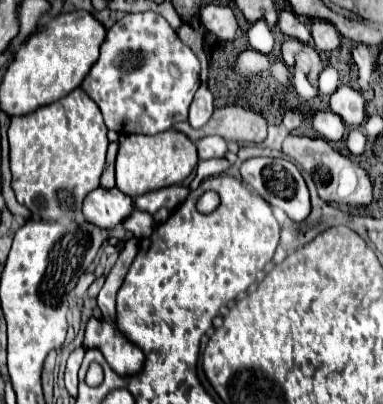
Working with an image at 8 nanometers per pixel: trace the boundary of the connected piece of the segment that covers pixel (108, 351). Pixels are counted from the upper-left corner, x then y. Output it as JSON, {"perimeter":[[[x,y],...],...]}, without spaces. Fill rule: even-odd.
{"perimeter":[[[128,239],[124,243],[124,249],[120,253],[120,259],[118,263],[114,265],[114,269],[110,271],[110,275],[106,277],[106,283],[104,287],[100,289],[98,293],[98,307],[102,311],[102,319],[90,319],[88,325],[86,325],[86,335],[84,335],[84,349],[100,349],[104,359],[108,361],[108,365],[116,371],[116,373],[122,373],[122,375],[130,375],[130,373],[138,373],[138,369],[142,369],[142,361],[144,361],[144,353],[124,337],[124,333],[120,333],[116,329],[116,309],[114,309],[114,299],[116,299],[116,291],[120,289],[122,285],[122,277],[126,275],[126,269],[130,267],[130,261],[136,257],[136,239]]]}

